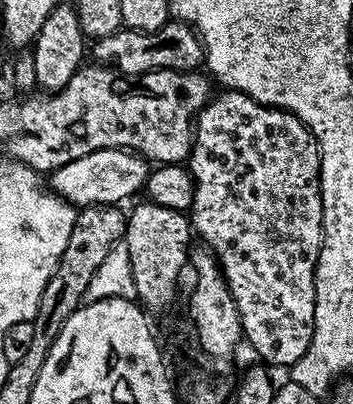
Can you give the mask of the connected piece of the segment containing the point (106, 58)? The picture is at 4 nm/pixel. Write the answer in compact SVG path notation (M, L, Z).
M178 19L168 20L165 27L161 27L152 33L142 33L132 29L120 28L113 35L105 35L98 38L90 46L91 53L96 62L106 65L124 75L138 75L152 73L158 69L172 69L182 73L190 73L198 70L204 64L203 42L199 40L199 34L185 21Z

